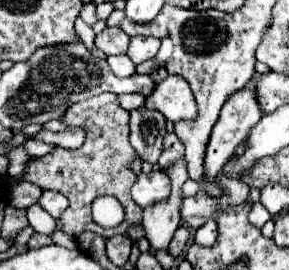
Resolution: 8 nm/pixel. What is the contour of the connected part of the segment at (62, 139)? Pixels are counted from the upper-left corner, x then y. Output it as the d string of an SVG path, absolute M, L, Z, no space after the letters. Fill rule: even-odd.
M68 127L60 133L54 133L54 131L46 131L42 129L38 135L36 135L38 141L46 141L46 143L52 143L52 145L60 145L64 149L78 149L82 147L82 143L86 141L86 131L82 127Z

